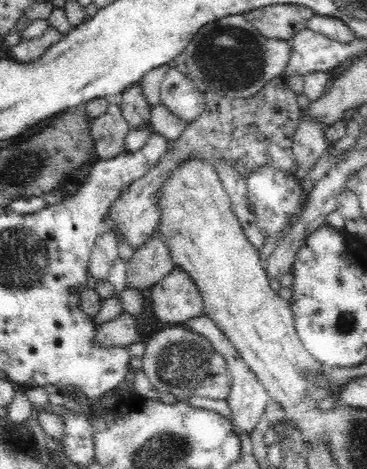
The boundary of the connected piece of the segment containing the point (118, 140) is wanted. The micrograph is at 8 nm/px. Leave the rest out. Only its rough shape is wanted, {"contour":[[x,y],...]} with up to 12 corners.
{"contour":[[117,100],[91,123],[95,156],[124,153],[130,130]]}

